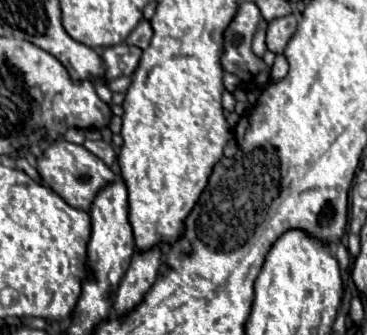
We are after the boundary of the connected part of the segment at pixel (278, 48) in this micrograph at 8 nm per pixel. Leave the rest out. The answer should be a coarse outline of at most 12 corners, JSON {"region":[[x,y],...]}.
{"region":[[295,16],[269,22],[267,50],[283,54],[297,28]]}

